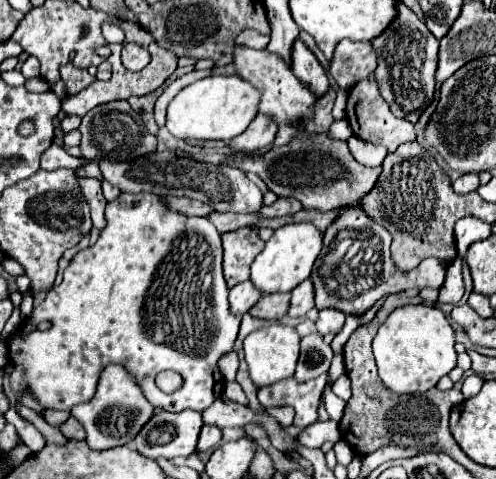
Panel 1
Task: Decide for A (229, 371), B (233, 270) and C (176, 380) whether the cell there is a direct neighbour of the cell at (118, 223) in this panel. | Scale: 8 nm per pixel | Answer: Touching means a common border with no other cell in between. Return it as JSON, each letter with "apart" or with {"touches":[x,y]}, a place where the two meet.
{"A":{"touches":[218,367]},"B":{"touches":[222,262]},"C":{"touches":[171,370]}}

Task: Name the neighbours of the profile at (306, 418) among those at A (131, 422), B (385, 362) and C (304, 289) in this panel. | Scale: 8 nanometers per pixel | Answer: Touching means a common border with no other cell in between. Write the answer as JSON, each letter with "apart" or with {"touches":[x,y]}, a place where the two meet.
{"A":"apart","B":"apart","C":"apart"}

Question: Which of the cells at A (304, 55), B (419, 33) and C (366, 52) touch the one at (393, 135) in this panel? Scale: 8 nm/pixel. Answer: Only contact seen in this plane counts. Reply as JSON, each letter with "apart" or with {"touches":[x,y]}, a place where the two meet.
{"A":"apart","B":{"touches":[389,105]},"C":{"touches":[360,82]}}

